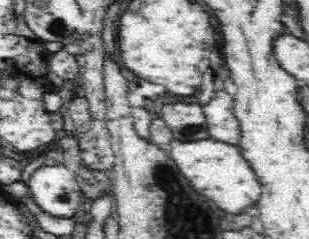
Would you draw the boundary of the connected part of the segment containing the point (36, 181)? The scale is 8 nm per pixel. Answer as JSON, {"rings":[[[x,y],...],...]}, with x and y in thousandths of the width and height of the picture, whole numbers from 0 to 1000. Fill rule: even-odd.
{"rings":[[[194,682],[117,703],[78,774],[113,870],[162,912],[233,908],[252,870],[265,799],[233,711]]]}

